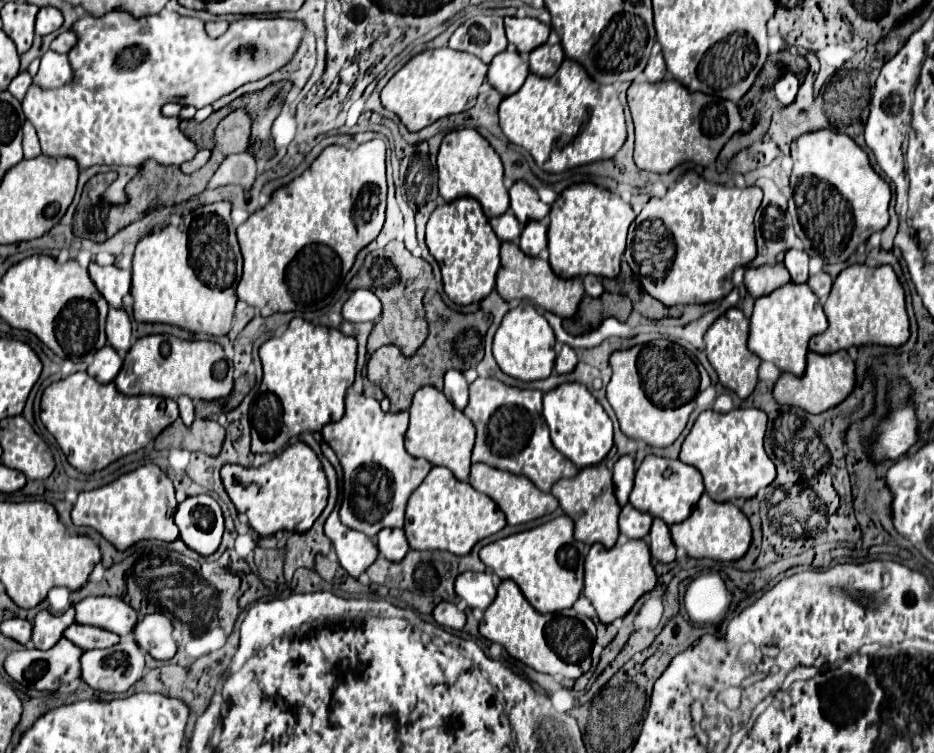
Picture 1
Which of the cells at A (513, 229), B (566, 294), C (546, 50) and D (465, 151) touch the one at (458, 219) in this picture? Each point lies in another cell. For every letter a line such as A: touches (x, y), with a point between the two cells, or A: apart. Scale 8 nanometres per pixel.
A: touches (494, 231)
B: touches (499, 265)
C: apart
D: touches (474, 199)

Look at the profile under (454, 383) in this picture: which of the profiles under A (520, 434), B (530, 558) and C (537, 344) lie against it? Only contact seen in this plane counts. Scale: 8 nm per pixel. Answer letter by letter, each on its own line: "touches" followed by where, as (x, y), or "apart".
A: touches (467, 398)
B: apart
C: apart

